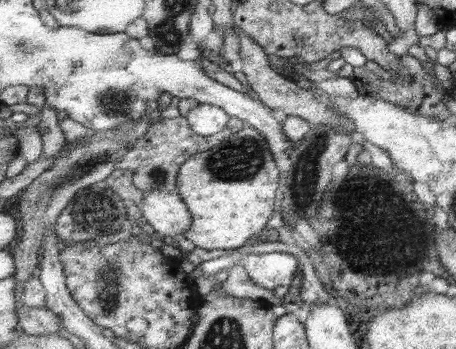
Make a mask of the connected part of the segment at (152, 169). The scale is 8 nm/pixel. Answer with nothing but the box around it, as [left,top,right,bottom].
[117,116,233,192]

